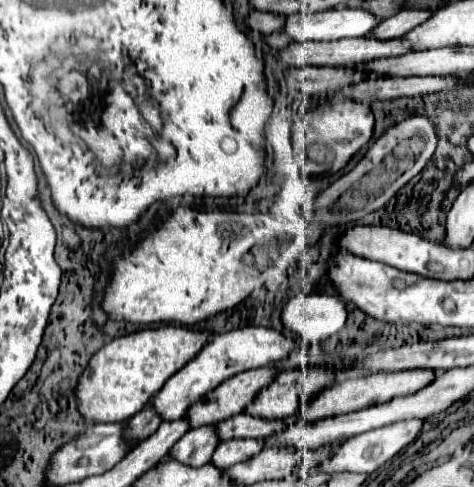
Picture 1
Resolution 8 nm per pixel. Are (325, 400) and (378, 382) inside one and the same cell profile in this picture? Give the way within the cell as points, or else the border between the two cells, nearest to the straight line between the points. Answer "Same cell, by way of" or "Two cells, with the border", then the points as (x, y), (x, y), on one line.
Same cell, by way of (351, 393)

